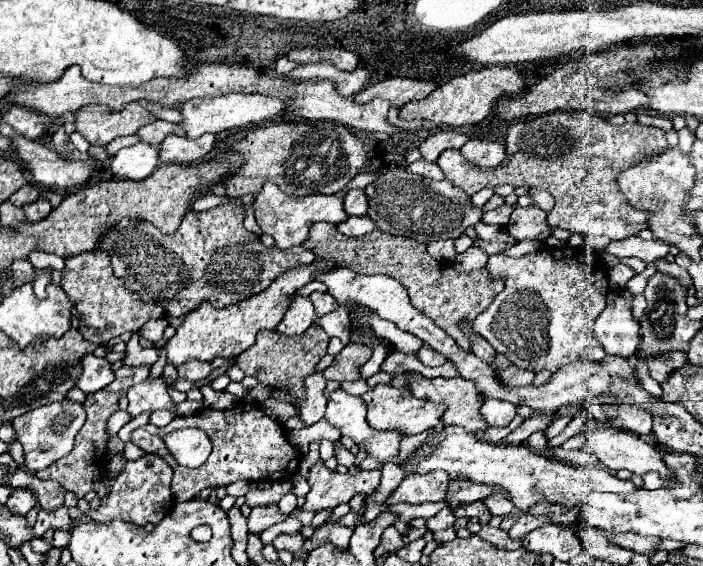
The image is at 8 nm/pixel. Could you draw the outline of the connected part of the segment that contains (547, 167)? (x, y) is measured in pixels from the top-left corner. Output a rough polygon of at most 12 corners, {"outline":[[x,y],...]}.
{"outline":[[592,112],[508,126],[496,168],[460,150],[436,162],[468,196],[542,188],[550,226],[622,240],[650,214],[616,178],[664,132]]}

